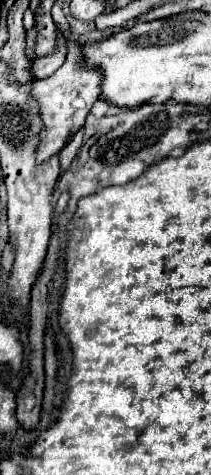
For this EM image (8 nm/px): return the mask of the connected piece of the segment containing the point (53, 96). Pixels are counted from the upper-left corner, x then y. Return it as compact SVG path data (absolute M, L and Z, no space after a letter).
M76 42L68 44L68 56L66 62L48 78L36 80L32 86L32 96L40 102L40 112L44 120L44 132L40 150L38 150L38 162L48 160L56 152L60 152L66 144L68 134L76 132L80 126L84 126L84 120L92 108L92 104L100 98L100 88L102 88L102 72L100 68L88 66L86 58L82 56L82 50Z

